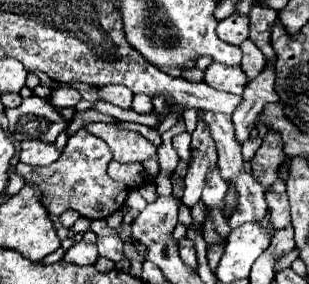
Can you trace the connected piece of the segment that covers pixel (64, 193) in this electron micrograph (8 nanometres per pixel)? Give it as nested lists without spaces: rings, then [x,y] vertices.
[[[80,128],[74,136],[68,138],[62,156],[54,164],[32,166],[20,162],[16,172],[24,176],[26,184],[42,190],[42,202],[50,214],[60,216],[64,210],[76,210],[80,212],[80,216],[96,220],[96,218],[108,218],[112,212],[122,210],[128,194],[128,186],[124,182],[116,182],[108,176],[106,168],[110,160],[112,160],[112,152],[104,144],[104,140]]]

